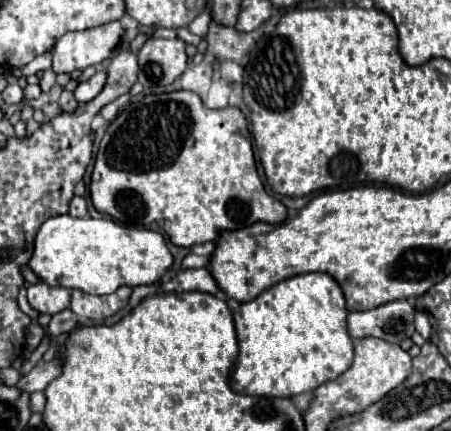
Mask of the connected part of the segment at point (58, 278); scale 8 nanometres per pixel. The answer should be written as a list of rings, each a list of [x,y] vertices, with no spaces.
[[[53,216],[37,232],[31,270],[49,286],[79,288],[87,294],[113,294],[119,286],[143,286],[159,282],[171,268],[173,256],[159,232],[129,228],[111,218]]]

